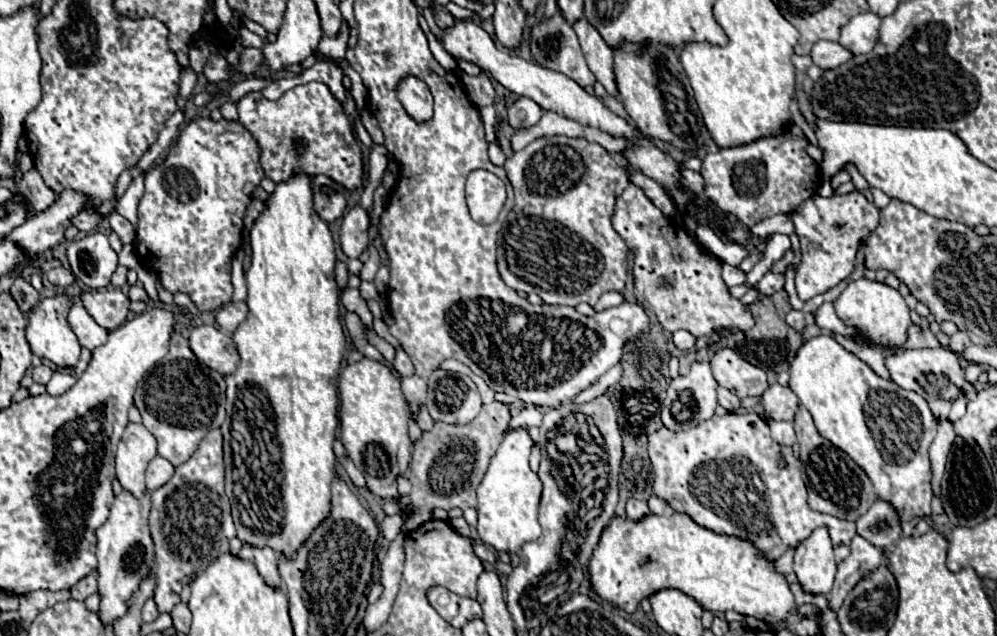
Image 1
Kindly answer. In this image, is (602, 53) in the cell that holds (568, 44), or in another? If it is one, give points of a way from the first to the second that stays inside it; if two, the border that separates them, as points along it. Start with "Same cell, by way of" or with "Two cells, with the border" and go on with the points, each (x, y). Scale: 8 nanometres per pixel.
Two cells, with the border (573, 25), (574, 32), (576, 32), (582, 52), (588, 63), (588, 68), (590, 68), (597, 81)

